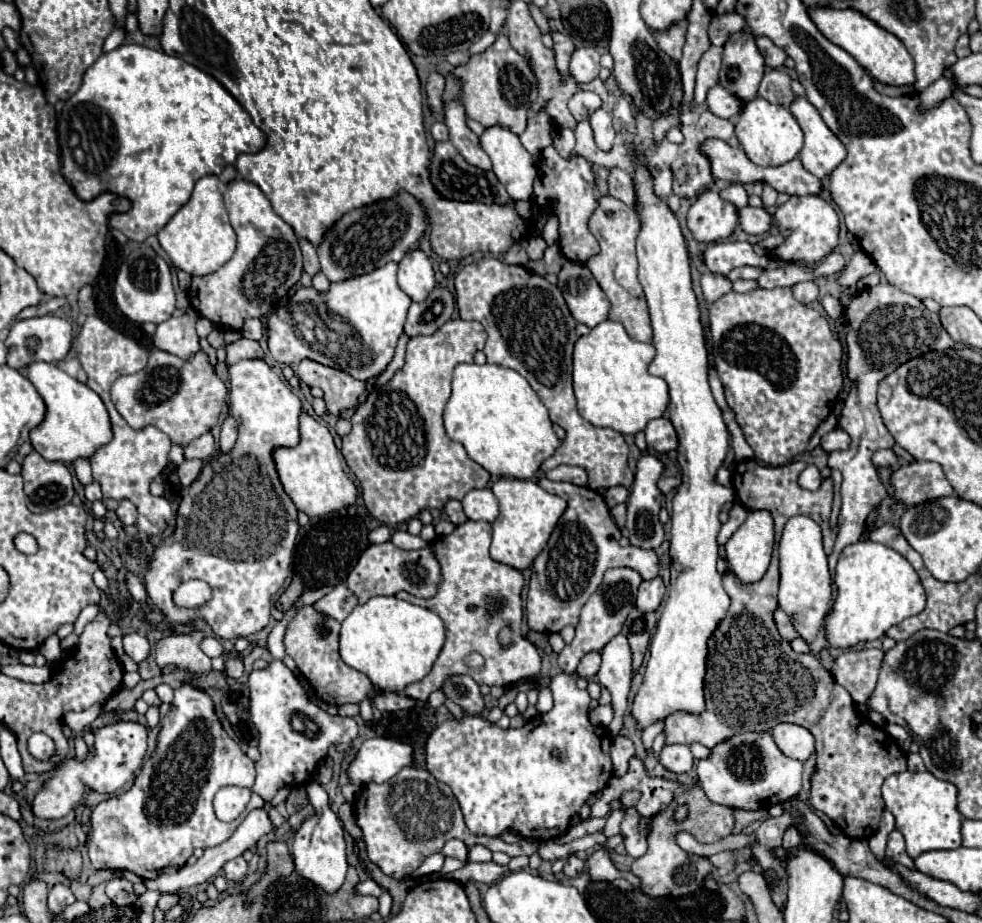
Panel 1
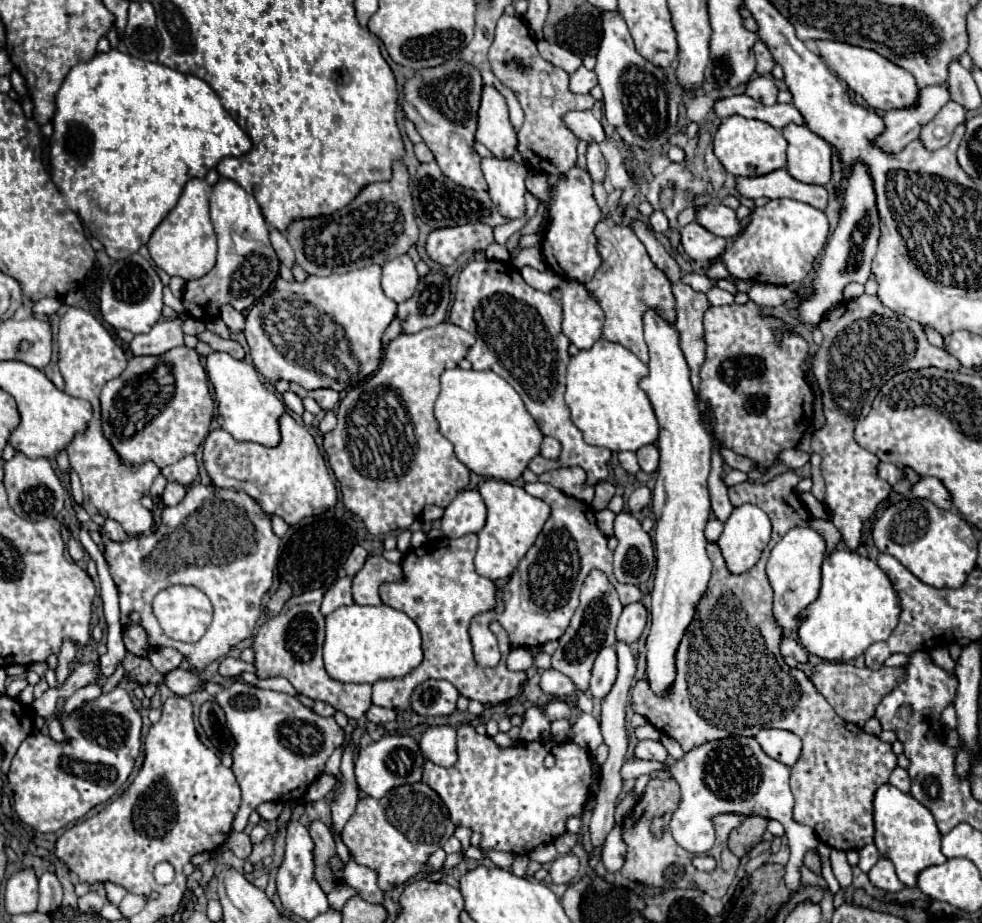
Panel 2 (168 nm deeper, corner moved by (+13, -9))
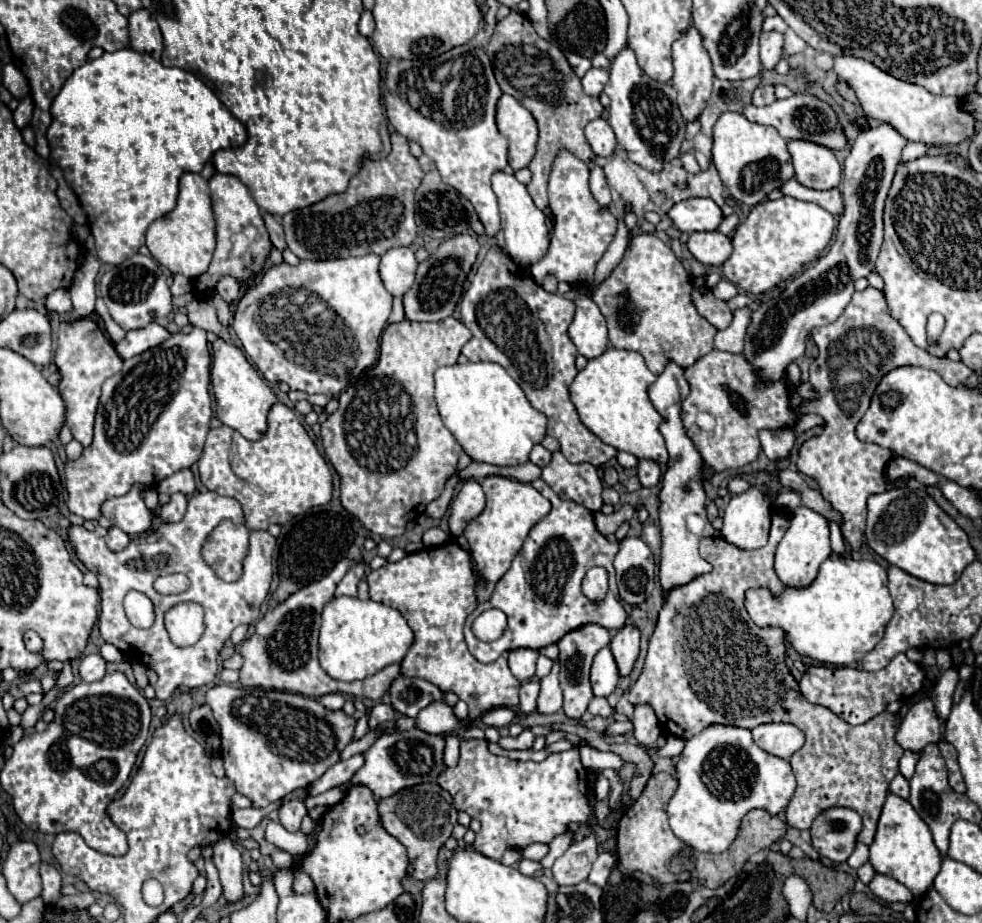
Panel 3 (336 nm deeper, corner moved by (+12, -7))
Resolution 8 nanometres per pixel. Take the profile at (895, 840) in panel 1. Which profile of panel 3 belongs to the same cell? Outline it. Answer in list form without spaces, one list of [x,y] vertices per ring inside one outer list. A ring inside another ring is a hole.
[[[877,873],[871,883],[869,883],[869,889],[873,891],[875,897],[879,897],[881,901],[889,901],[889,903],[895,903],[895,901],[911,901],[913,895],[911,891],[901,885],[899,881],[895,881],[893,877],[889,875],[881,875]]]

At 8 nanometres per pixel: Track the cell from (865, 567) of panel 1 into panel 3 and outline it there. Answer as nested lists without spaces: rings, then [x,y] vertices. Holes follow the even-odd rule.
[[[831,553],[821,563],[819,575],[809,589],[787,587],[779,599],[775,599],[769,589],[749,589],[745,607],[757,625],[783,627],[787,641],[803,657],[837,667],[861,661],[863,655],[883,639],[885,627],[893,617],[887,571],[875,561],[841,557],[839,553]]]

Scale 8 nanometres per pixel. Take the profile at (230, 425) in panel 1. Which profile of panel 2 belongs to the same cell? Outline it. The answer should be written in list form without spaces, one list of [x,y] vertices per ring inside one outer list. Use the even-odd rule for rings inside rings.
[[[288,413],[280,417],[280,437],[282,439],[276,447],[264,447],[258,443],[236,441],[224,429],[210,431],[204,441],[204,467],[212,485],[244,491],[256,499],[266,515],[278,515],[288,525],[296,525],[304,517],[332,509],[336,505],[336,485],[314,437]]]

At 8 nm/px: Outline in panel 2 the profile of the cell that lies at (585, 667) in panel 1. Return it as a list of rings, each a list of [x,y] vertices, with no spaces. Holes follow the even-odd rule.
[[[546,669],[542,671],[542,677],[540,677],[540,689],[552,699],[562,699],[574,693],[574,683],[560,671]]]

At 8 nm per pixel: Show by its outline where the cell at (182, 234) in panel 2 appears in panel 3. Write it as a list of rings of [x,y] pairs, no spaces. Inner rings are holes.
[[[185,173],[179,181],[177,207],[163,219],[157,219],[147,229],[147,247],[151,255],[171,273],[181,273],[189,279],[207,271],[216,247],[215,219],[207,181],[199,173]]]

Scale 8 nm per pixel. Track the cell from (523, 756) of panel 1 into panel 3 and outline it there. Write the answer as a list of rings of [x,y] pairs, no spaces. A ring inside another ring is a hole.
[[[461,739],[457,767],[445,769],[437,777],[437,783],[451,793],[457,811],[465,811],[481,823],[473,849],[497,861],[503,857],[505,849],[551,843],[557,835],[567,831],[569,823],[585,823],[591,815],[579,747],[551,753],[545,761],[535,763],[493,755],[485,739]]]

